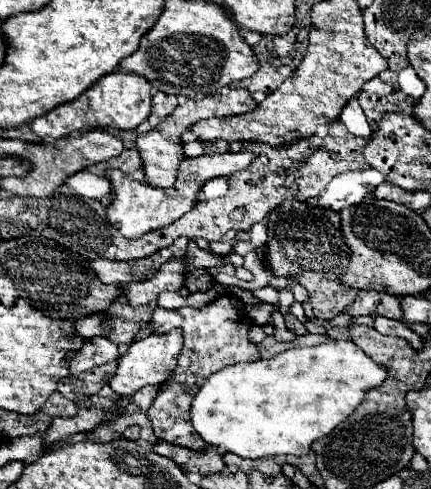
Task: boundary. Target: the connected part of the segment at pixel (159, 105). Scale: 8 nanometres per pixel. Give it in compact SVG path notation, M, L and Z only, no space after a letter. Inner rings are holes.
M156 92L154 94L154 100L152 100L152 114L148 118L148 122L152 126L158 126L168 114L174 112L174 108L178 106L178 98L174 94L162 94L162 92Z

